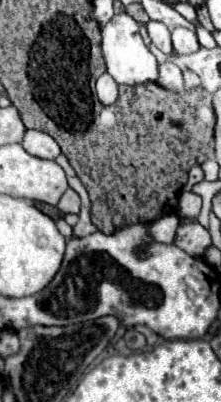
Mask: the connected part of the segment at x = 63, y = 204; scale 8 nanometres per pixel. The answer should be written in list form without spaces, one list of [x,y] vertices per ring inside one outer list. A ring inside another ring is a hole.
[[[67,189],[67,191],[63,193],[59,205],[57,205],[57,209],[59,209],[61,213],[79,213],[79,207],[81,207],[79,195],[77,195],[77,191],[73,191],[73,189]]]

